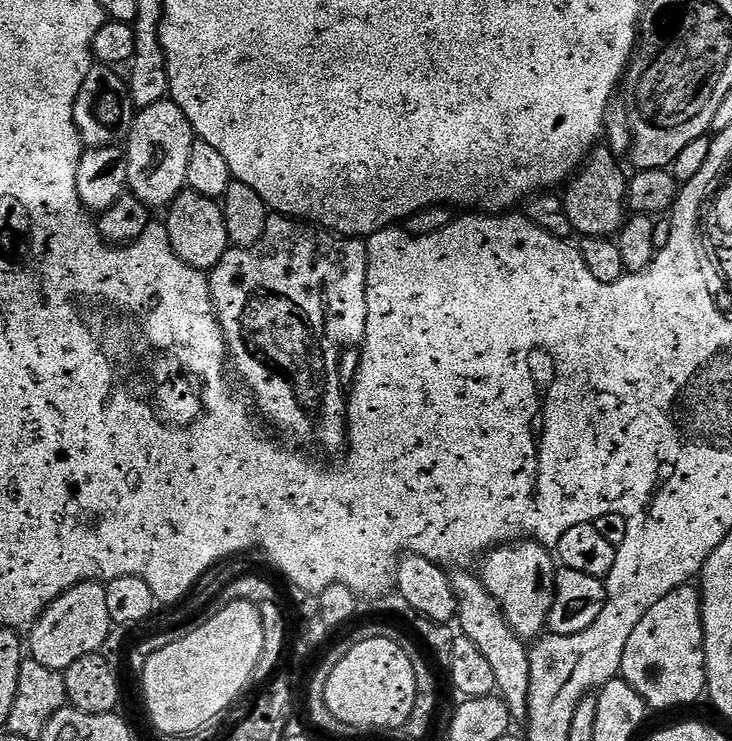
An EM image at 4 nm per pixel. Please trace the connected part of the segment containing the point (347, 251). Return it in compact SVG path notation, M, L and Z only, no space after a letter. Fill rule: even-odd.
M269 215L262 238L249 248L229 247L228 253L217 262L208 276L212 291L212 304L216 307L216 317L220 329L224 331L224 347L227 359L244 375L244 380L256 391L260 408L289 436L300 444L317 444L320 448L345 447L348 438L348 401L346 389L339 380L339 358L345 348L363 345L366 334L366 274L368 273L368 245L360 238L345 238L319 226L301 222L290 216Z

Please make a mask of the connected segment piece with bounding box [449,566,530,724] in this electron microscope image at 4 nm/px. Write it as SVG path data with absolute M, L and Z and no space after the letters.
M453 567L449 571L451 589L456 598L457 625L460 624L461 635L470 638L470 642L478 647L493 668L496 689L511 712L515 723L523 723L528 718L528 702L530 688L530 664L528 648L523 637L517 635L505 618L501 604L488 590L483 579L476 577L461 567Z

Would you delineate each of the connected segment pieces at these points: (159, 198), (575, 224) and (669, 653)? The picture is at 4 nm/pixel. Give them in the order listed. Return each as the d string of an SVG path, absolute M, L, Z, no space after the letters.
M170 98L139 109L126 141L131 195L137 196L149 210L167 209L176 196L185 191L188 183L186 165L190 163L193 139L194 133L186 114L182 114L182 110Z
M598 146L592 150L576 175L567 181L568 193L563 193L562 199L566 206L566 214L572 223L573 233L581 237L612 238L624 227L629 177L624 176L620 164L619 157L613 155L606 146Z
M695 587L676 588L666 594L662 602L646 610L642 622L634 626L630 642L626 642L620 676L634 686L634 690L638 690L649 709L680 708L705 695L708 672L704 668L701 603L701 593Z

